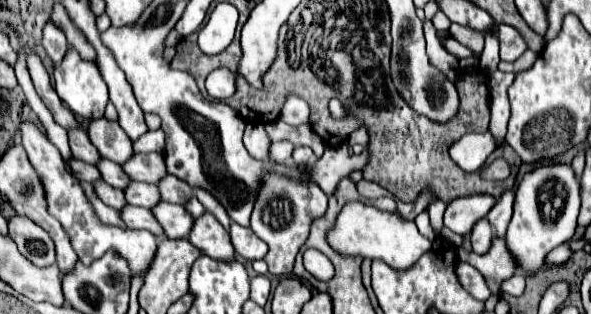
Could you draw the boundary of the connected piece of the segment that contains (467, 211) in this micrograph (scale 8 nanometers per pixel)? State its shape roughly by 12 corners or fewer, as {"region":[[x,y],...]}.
{"region":[[493,195],[453,199],[445,227],[469,233],[497,199]]}

